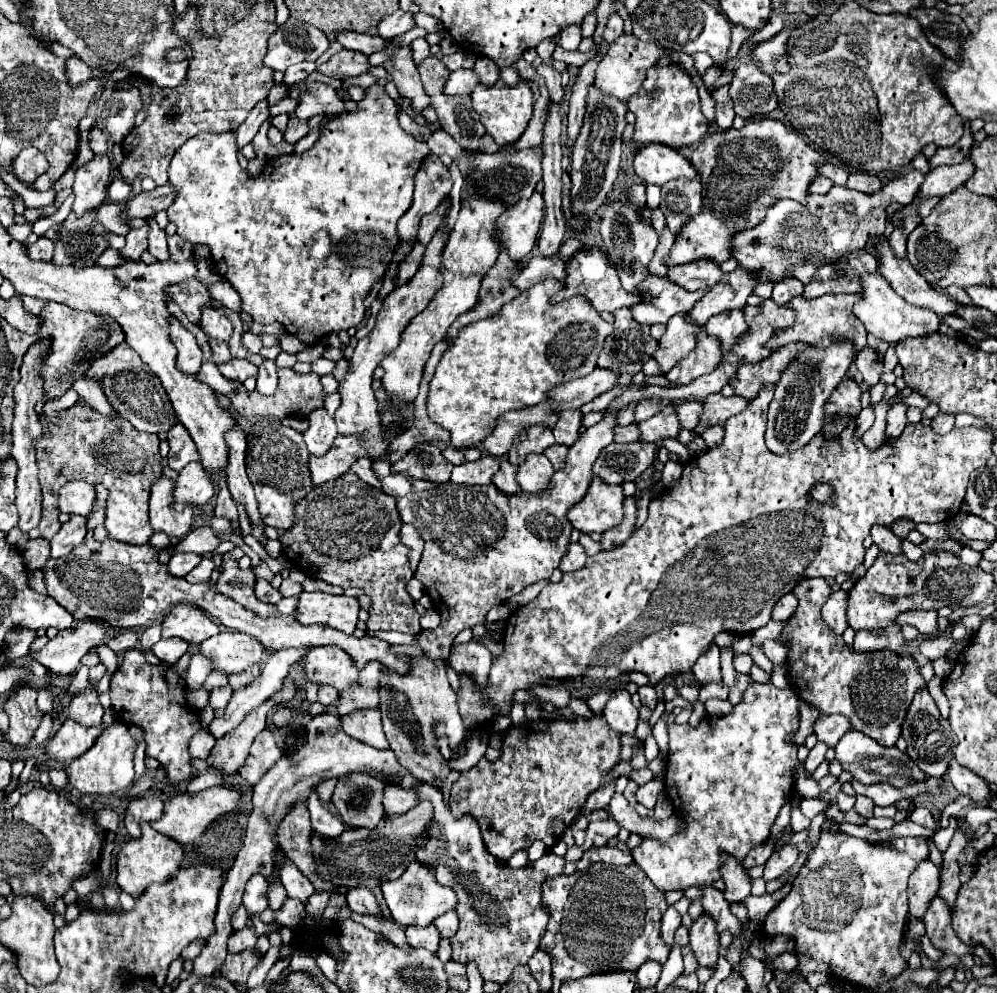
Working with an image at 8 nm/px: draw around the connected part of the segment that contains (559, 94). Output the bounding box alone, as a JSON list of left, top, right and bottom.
[538,63,564,103]

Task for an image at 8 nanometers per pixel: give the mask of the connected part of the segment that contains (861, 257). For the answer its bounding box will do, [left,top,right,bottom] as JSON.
[804,251,878,299]

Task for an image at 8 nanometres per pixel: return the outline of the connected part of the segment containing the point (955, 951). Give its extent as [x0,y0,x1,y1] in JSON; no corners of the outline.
[922,895,972,957]

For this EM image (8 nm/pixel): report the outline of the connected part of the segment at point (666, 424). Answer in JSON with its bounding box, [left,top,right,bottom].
[640,403,680,441]

